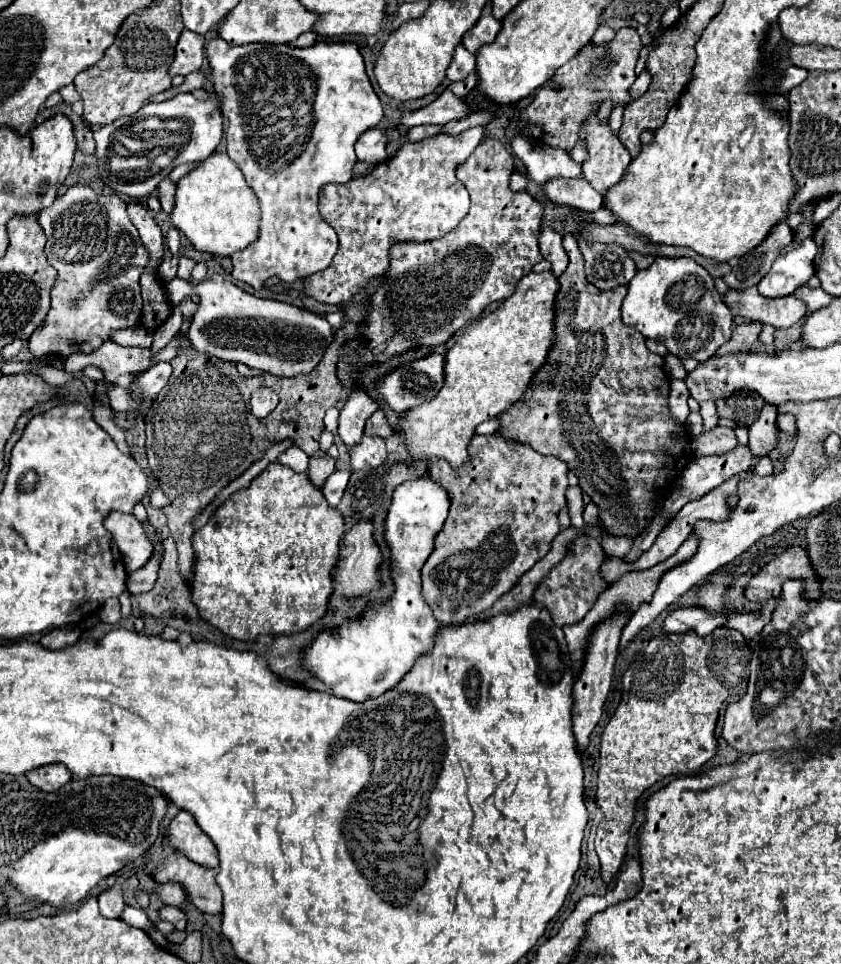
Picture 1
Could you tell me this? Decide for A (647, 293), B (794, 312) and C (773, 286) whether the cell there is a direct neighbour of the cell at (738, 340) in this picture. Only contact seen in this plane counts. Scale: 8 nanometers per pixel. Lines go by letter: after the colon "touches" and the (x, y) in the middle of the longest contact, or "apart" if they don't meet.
A: touches (725, 341)
B: touches (756, 321)
C: apart

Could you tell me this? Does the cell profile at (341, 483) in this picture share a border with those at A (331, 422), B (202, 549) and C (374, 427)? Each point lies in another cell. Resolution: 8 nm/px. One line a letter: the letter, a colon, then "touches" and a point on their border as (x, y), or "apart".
A: apart
B: touches (327, 500)
C: apart

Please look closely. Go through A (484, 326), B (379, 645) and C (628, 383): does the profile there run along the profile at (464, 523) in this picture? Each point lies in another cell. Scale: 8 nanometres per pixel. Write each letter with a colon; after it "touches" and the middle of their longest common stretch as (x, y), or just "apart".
A: touches (460, 464)
B: touches (434, 547)
C: touches (535, 450)

